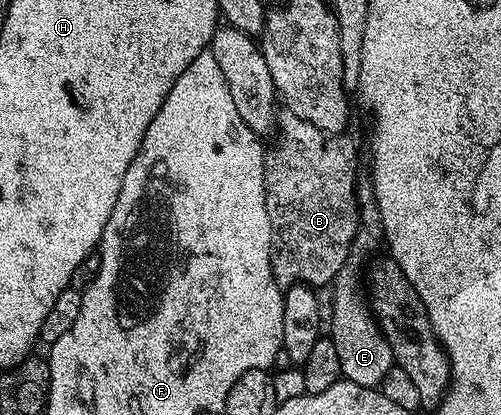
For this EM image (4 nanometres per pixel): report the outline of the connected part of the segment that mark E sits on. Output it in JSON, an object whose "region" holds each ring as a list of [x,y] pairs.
{"region":[[[345,266],[337,274],[332,291],[332,332],[330,338],[334,342],[334,350],[338,350],[338,363],[342,365],[341,377],[350,382],[358,382],[358,386],[379,389],[386,374],[394,366],[392,347],[382,334],[375,316],[370,311],[366,280],[356,268]]]}

